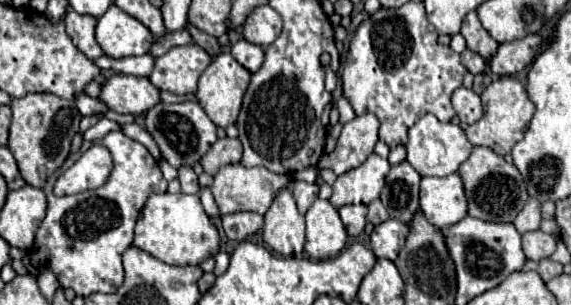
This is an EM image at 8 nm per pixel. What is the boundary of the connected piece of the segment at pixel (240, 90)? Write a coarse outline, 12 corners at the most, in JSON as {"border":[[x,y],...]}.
{"border":[[219,53],[197,101],[217,127],[237,121],[251,73]]}

